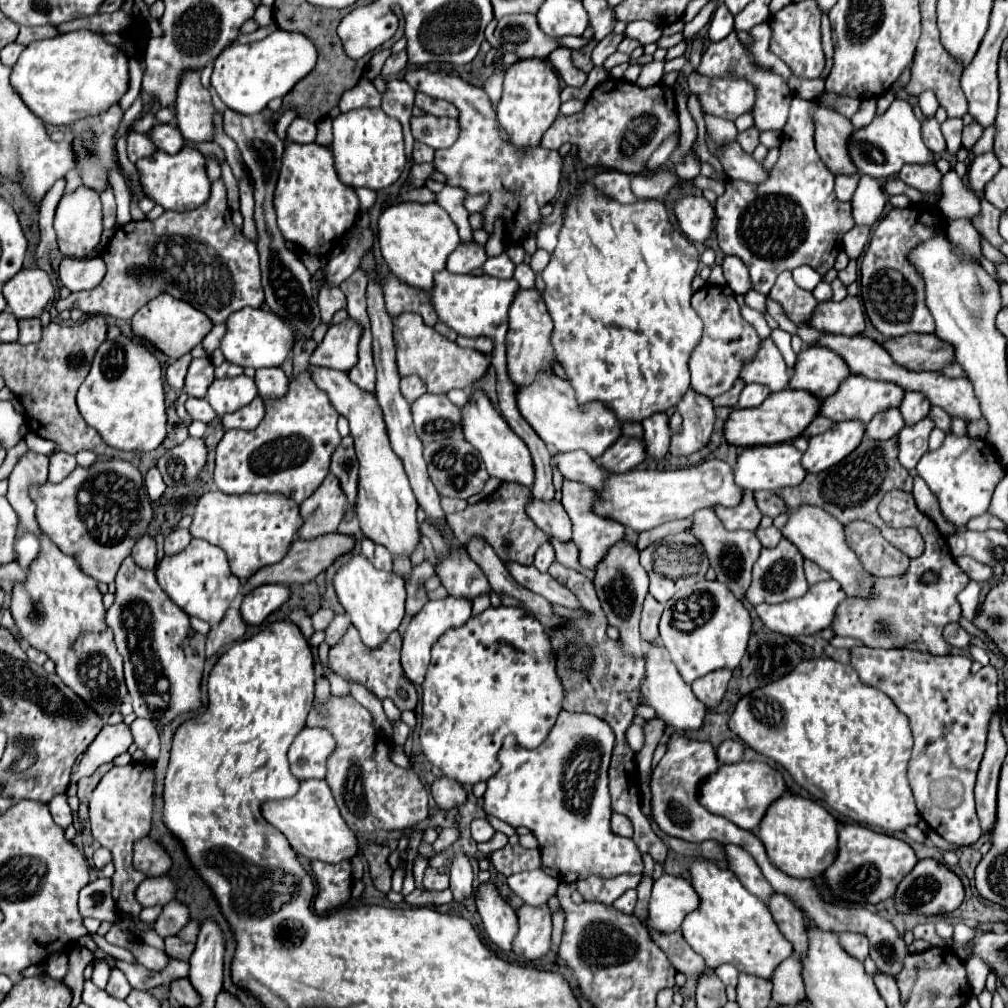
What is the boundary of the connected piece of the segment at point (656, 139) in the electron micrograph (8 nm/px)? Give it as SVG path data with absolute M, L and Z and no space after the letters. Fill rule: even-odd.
M609 77L593 89L583 111L557 117L555 125L545 133L545 147L557 149L563 143L573 143L585 165L603 165L635 175L643 171L651 153L663 143L663 139L677 129L679 119L675 111L675 91L671 87L661 83L643 89L625 79Z

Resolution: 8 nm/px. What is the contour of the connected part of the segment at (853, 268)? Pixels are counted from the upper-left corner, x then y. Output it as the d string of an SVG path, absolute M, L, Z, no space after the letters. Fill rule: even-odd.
M851 259L849 265L847 265L843 271L839 271L839 279L841 279L845 285L851 285L851 283L857 279L857 261L855 261L855 259Z

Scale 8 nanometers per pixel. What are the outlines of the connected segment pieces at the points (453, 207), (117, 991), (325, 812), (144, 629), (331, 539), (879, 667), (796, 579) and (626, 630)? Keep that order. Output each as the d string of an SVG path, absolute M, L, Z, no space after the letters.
M443 187L441 193L437 193L437 199L435 203L441 205L449 215L451 219L455 221L457 229L459 229L459 235L461 235L461 241L463 243L473 243L473 235L471 235L471 227L469 227L469 221L467 221L467 209L463 207L463 199L465 199L467 193L463 193L461 189L455 189L455 187Z
M111 969L111 977L109 977L109 983L107 983L107 989L105 989L109 995L117 997L117 999L125 999L131 991L131 985L127 981L127 977L123 975L123 971L119 969Z
M303 779L299 781L299 791L289 799L267 801L261 805L263 817L277 827L289 841L295 853L301 853L307 859L319 859L323 863L339 863L343 859L353 859L359 851L357 837L343 825L339 817L339 809L325 781L319 779Z
M127 557L121 563L121 569L115 577L115 601L107 609L105 625L115 635L117 651L125 661L125 683L133 701L137 717L145 717L159 727L169 725L175 717L183 713L193 713L203 707L201 701L201 677L205 665L205 637L191 629L189 617L171 603L167 595L161 593L155 573L151 569L139 567L133 557Z
M327 533L327 535L321 535L321 537L315 537L315 539L297 539L289 553L283 557L283 561L275 563L275 565L267 565L263 569L259 569L259 573L255 573L243 593L249 593L255 585L265 585L265 583L283 583L283 585L291 585L291 583L309 583L313 581L321 571L325 571L333 561L337 561L341 555L349 553L355 549L355 537L353 535L345 535L345 533Z
M855 647L851 649L851 667L857 671L857 675L861 677L861 681L865 685L871 685L879 691L883 691L885 695L891 697L891 701L897 705L897 709L901 713L905 713L911 721L911 731L913 731L913 739L915 739L915 745L913 745L913 755L911 755L911 761L909 761L909 785L911 785L911 791L913 791L913 797L917 801L917 809L921 813L921 817L927 821L927 825L937 831L943 839L951 841L951 843L957 843L957 845L973 845L979 837L981 837L981 829L979 829L979 819L975 817L975 799L973 799L973 789L975 789L975 779L977 779L977 771L979 771L979 765L981 765L981 759L983 759L983 753L985 753L985 745L987 745L987 729L989 729L989 721L991 717L997 713L997 707L999 707L999 691L997 691L997 671L987 665L983 667L979 673L971 673L971 659L965 657L965 655L929 655L929 653L923 653L923 651L911 651L911 649L869 649L869 647Z
M781 539L775 549L763 549L759 555L759 561L753 565L753 583L751 583L751 589L747 591L747 601L751 605L759 605L759 603L773 605L773 603L803 597L807 589L809 589L809 583L803 571L803 555L789 539Z
M627 539L617 541L609 547L605 557L595 567L595 591L601 601L601 607L605 611L605 617L609 625L615 625L621 631L621 643L623 651L627 655L643 655L643 641L639 635L639 621L641 621L641 609L643 601L647 597L649 577L647 571L639 563L639 549L629 543Z

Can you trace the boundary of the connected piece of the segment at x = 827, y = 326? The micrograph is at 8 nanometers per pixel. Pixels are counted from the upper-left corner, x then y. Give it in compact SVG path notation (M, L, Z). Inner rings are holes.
M847 295L843 301L819 303L809 319L809 327L831 333L859 335L865 329L865 313L859 297Z

